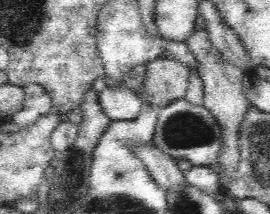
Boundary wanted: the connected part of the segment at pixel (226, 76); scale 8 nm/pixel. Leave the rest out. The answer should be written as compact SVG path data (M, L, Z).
M198 28L185 39L187 47L195 56L196 65L198 67L198 74L202 77L204 83L204 99L203 106L209 111L217 124L221 127L221 134L223 134L223 152L219 154L218 163L223 168L222 183L228 183L228 180L236 173L240 161L239 152L239 133L244 119L252 105L245 98L243 93L242 79L245 74L243 68L234 65L224 57L212 46L208 40L209 36L205 28Z

